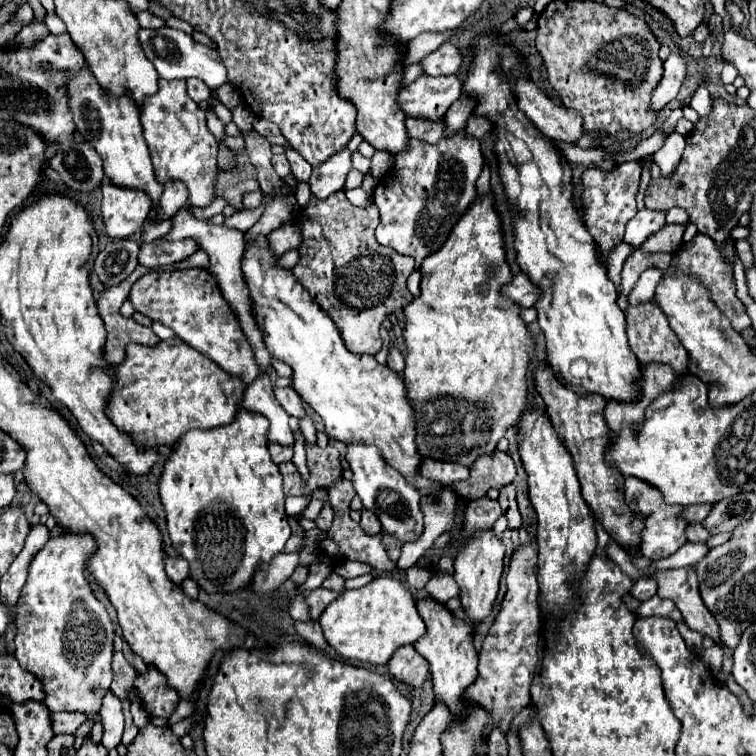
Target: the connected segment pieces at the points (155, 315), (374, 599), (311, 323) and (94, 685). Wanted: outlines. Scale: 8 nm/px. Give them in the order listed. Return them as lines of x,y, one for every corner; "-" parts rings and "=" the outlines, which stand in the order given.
208,269
152,271
134,283
130,301
134,303
136,311
168,325
180,339
184,339
202,355
210,357
228,375
238,375
246,385
260,377
262,371
254,359
252,347
246,341
230,305
222,297
218,283
=
374,577
360,589
344,591
328,605
328,611
320,617
320,625
326,641
340,657
372,665
386,665
398,647
416,643
426,633
410,591
392,577
=
258,235
250,243
246,243
244,257
242,257
242,275
244,275
244,281
248,283
252,313
258,329
262,331
268,353
272,353
272,357
292,367
294,371
292,387
324,419
326,433
332,439
338,439
342,443
350,443
352,439
356,439
356,443
376,443
384,459
388,459
392,467
398,467
398,471
402,471
402,475
410,481
410,485
416,485
416,489
420,489
422,493
440,491
440,487
432,487
428,479
420,479
416,471
420,457
414,441
416,439
414,417
412,417
410,403
406,401
406,395
404,395
402,377
392,369
388,369
386,365
380,365
372,355
354,355
346,351
336,323
320,309
320,305
310,297
310,293
304,287
300,287
298,279
290,269
278,267
278,257
270,251
268,237
=
64,533
52,537
34,557
28,567
28,579
20,591
18,607
16,607
16,649
14,657
20,667
38,675
46,689
46,707
50,711
80,711
94,721
104,695
110,691
112,683
112,641
114,641
114,625
102,603
94,597
88,581
84,577
84,563
88,555
94,551
94,543
90,535

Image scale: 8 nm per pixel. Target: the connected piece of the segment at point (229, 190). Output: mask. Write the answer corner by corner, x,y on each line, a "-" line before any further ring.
218,167
218,177
214,181
214,195
222,197
230,207
234,207
236,211
242,211
242,197
250,191
256,191
258,179
256,177
248,177
246,173
238,171
238,173
230,173
230,171
222,171

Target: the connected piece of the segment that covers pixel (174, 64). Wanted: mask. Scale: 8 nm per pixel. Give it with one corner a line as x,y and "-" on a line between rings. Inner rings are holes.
162,27
162,29
140,29
138,33
138,39
140,39
140,45
144,47
148,59
154,63
158,75
162,79
190,79
190,77
196,77
196,79
202,79
208,89
218,89
222,87
224,83
228,83
228,77
226,77
226,67
218,55
216,49
212,47
206,47
202,43
196,43
190,35
186,35
184,31
176,31
176,29
170,29
170,27

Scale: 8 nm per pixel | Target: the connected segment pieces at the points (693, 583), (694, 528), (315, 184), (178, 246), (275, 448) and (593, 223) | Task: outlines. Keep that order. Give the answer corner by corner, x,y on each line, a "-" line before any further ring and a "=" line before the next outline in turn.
694,567
660,571
654,575
654,579
658,581
658,595
664,599
672,599
676,603
678,611
684,617
684,623
692,631
698,631
704,637
710,637
714,645
724,649
726,657
732,657
734,651
722,643
720,633
718,633
718,623
714,621
714,615
706,609
700,597
=
688,525
686,527
686,539
692,543
700,543
700,541
704,543
708,537
710,537
708,531
704,531
704,527
700,527
700,525
=
344,149
332,159
324,161
320,167
314,167
312,177
310,177
310,191
318,199
326,199
328,195
340,191
346,181
346,173
350,171
352,161
350,161
350,151
=
156,239
152,243
142,245
138,263
148,269
158,269
158,267
172,265
172,263
186,259
196,249
198,249
198,245
192,243
192,239
184,239
184,241
176,241
176,243
166,243
164,239
=
270,443
268,449
270,449
270,455
272,455
274,463
284,463
284,461
292,459
292,447
280,447
276,443
=
638,161
616,165
610,171
602,171
598,167
592,167
592,169
586,169
584,175
582,175
582,181
580,181
580,187
582,187
580,209
582,209
582,217
586,221
588,231
596,239
596,245
600,249
604,265
606,265
606,259
608,259
606,255
610,253
610,249
622,241
626,223
638,211
636,209
638,185
640,185
640,163

